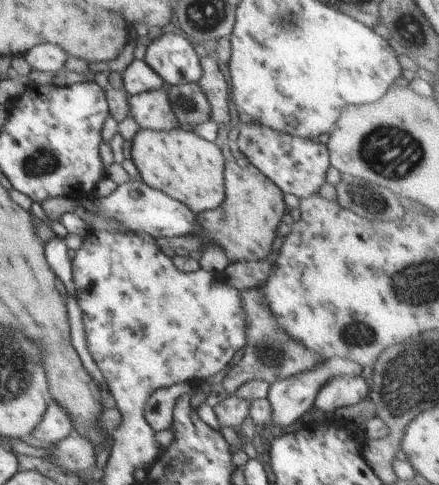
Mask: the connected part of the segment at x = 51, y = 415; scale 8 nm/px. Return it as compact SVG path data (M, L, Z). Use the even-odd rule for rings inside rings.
M50 404L42 422L31 432L36 440L46 443L47 447L56 445L62 438L66 438L72 432L72 422L66 416L66 412L60 410L58 404Z

